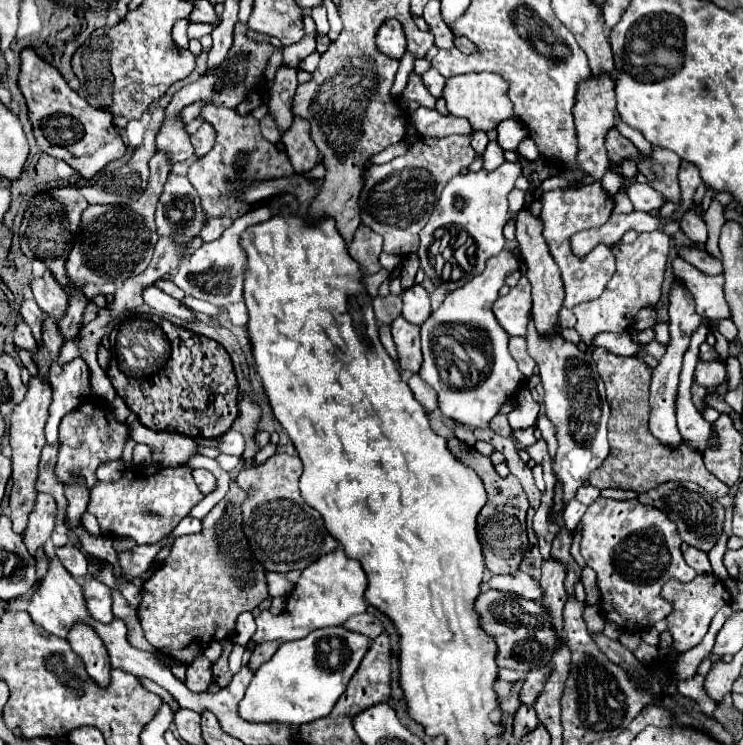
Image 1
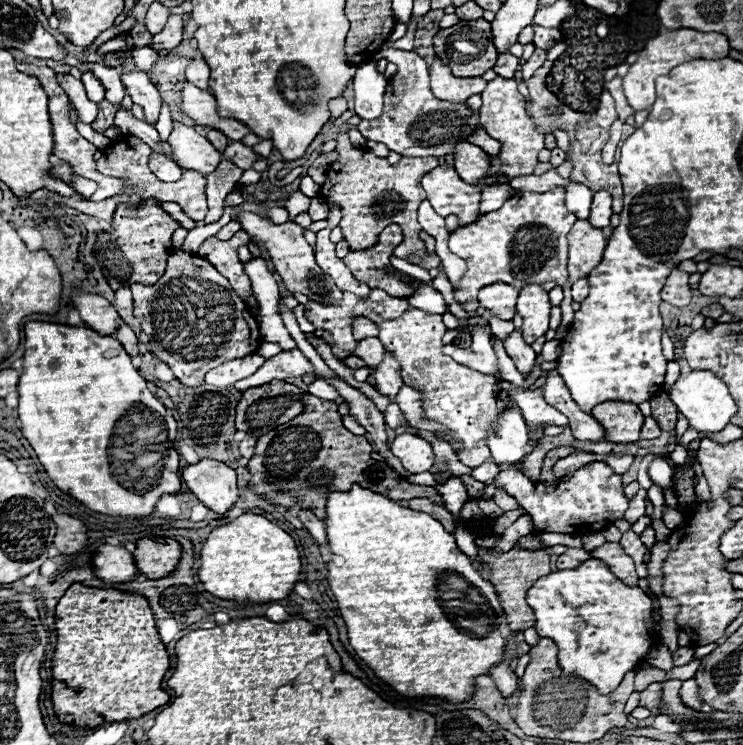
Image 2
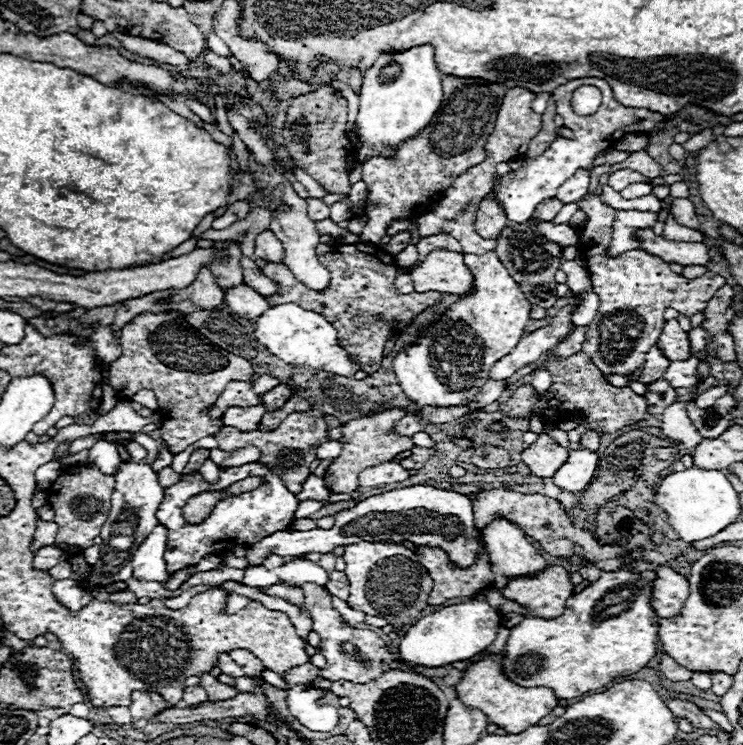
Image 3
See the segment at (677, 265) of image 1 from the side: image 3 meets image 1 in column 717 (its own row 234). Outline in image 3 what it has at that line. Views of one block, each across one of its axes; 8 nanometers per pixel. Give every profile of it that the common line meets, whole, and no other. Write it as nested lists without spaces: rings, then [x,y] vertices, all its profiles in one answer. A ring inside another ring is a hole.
[[[290,186],[284,188],[284,196],[282,196],[282,204],[276,206],[274,214],[272,214],[272,222],[270,222],[270,230],[276,234],[276,238],[282,242],[284,248],[284,264],[294,272],[294,276],[302,282],[308,284],[308,288],[316,288],[316,290],[324,290],[330,282],[330,274],[328,270],[318,262],[316,256],[316,246],[320,244],[318,238],[320,234],[316,232],[316,224],[308,218],[308,202],[304,198],[300,198]]]

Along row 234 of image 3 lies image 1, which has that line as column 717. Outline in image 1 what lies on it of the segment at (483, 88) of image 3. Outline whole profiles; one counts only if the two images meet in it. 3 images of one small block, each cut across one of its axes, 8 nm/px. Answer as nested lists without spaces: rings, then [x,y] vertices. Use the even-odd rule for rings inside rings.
[[[698,360],[698,366],[696,366],[696,372],[694,372],[694,380],[704,386],[704,388],[714,388],[718,384],[722,384],[726,378],[726,370],[724,370],[724,364],[714,360],[714,362],[702,362]]]

